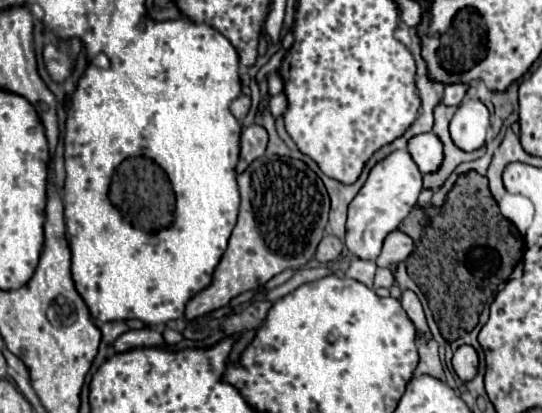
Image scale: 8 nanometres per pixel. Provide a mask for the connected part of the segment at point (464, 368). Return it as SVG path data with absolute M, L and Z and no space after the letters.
M470 345L458 347L452 357L452 367L462 381L474 379L474 375L478 373L478 353L474 351L474 347Z

